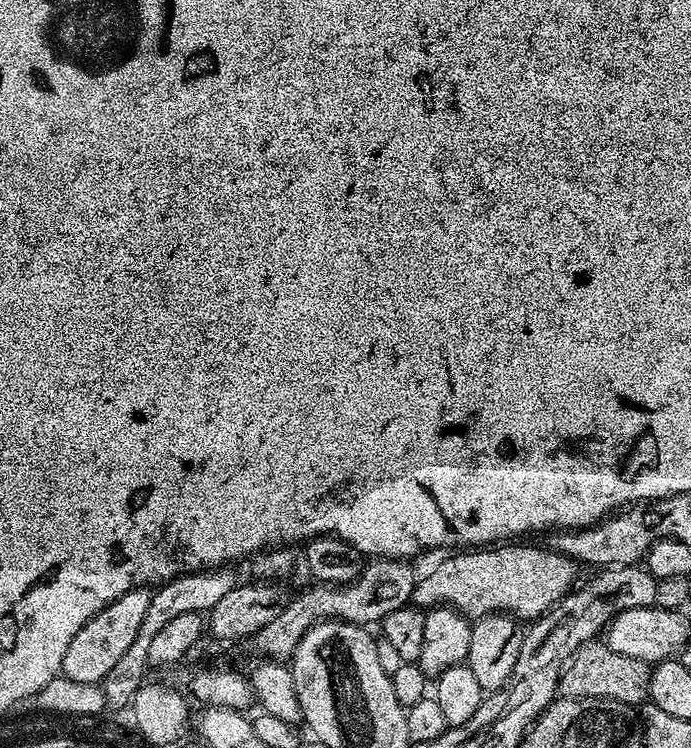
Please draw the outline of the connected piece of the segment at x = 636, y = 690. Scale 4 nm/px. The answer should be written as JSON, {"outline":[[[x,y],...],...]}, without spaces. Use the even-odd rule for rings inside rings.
{"outline":[[[588,641],[573,653],[572,659],[561,671],[559,693],[569,699],[613,700],[622,706],[638,706],[647,701],[651,677],[651,665],[641,659],[618,654],[603,641]]]}

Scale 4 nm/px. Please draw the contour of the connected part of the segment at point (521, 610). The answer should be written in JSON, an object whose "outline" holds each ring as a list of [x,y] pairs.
{"outline":[[[504,542],[499,546],[484,546],[479,550],[460,550],[449,560],[444,560],[433,572],[428,572],[416,581],[416,588],[412,591],[411,603],[421,610],[437,606],[450,606],[456,612],[469,618],[489,616],[495,612],[506,612],[515,616],[521,622],[539,620],[546,615],[559,600],[564,599],[572,591],[576,580],[577,561],[554,552],[547,546],[531,548],[528,542]]]}

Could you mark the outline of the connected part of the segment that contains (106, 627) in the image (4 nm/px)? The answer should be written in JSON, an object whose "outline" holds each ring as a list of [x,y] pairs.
{"outline":[[[135,588],[122,598],[110,602],[74,638],[70,641],[70,646],[66,646],[66,658],[62,658],[61,673],[70,682],[86,682],[87,684],[100,684],[110,670],[122,659],[122,654],[130,646],[134,646],[134,638],[138,636],[138,630],[142,626],[142,618],[146,618],[146,609],[150,607],[152,592],[148,588]]]}

